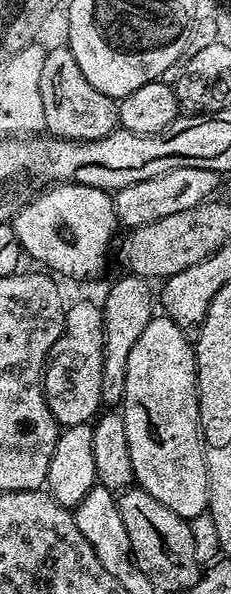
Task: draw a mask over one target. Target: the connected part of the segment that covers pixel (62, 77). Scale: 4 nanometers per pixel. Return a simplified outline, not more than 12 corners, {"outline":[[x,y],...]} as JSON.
{"outline":[[51,47],[39,88],[45,131],[99,140],[118,104],[84,78],[69,47]]}

